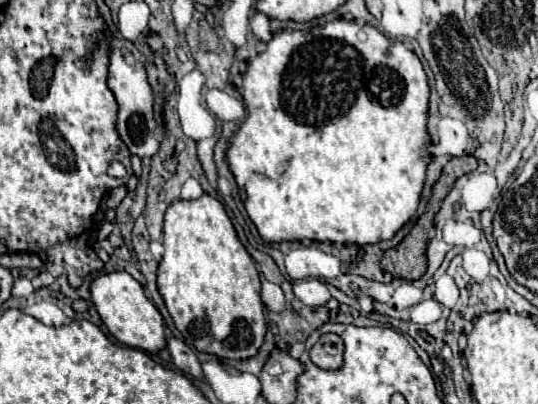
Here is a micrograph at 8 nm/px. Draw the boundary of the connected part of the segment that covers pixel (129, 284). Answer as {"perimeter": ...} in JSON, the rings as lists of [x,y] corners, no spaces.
{"perimeter":[[[113,272],[113,274],[103,274],[103,276],[95,278],[91,282],[91,300],[97,308],[103,324],[111,332],[111,336],[117,338],[121,344],[145,350],[153,356],[157,356],[167,346],[165,322],[163,322],[161,312],[145,296],[143,286],[127,272]]]}

